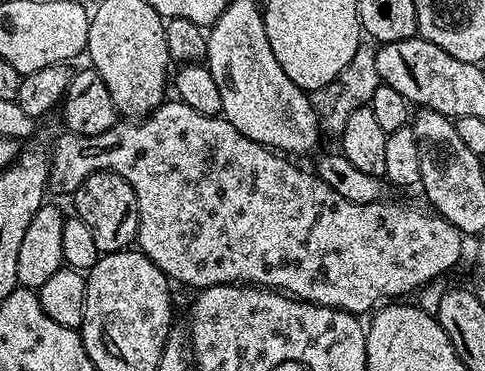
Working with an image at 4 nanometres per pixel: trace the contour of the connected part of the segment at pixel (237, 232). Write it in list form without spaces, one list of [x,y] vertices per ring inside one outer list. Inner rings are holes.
[[[173,97],[160,103],[148,115],[138,118],[136,121],[119,121],[107,133],[95,133],[94,135],[77,135],[74,131],[65,131],[61,136],[56,136],[51,147],[51,162],[49,165],[50,188],[65,197],[72,196],[79,185],[91,173],[100,171],[114,171],[135,189],[139,201],[139,229],[137,230],[136,246],[146,255],[158,269],[169,276],[174,284],[182,283],[185,287],[200,289],[214,287],[224,283],[240,283],[255,287],[267,287],[271,291],[279,291],[283,295],[291,295],[295,299],[301,299],[305,303],[317,303],[320,307],[334,307],[340,311],[350,311],[351,314],[361,317],[372,312],[378,305],[386,301],[405,297],[408,291],[417,293],[425,284],[431,282],[437,276],[444,276],[461,259],[461,240],[463,235],[455,225],[451,224],[443,216],[420,211],[409,203],[389,203],[390,201],[378,201],[359,205],[355,201],[347,201],[347,197],[339,197],[331,185],[323,185],[321,178],[312,170],[300,171],[296,162],[290,161],[284,154],[278,153],[261,143],[251,141],[235,125],[231,125],[223,117],[216,115],[204,115],[191,105],[181,102]]]

